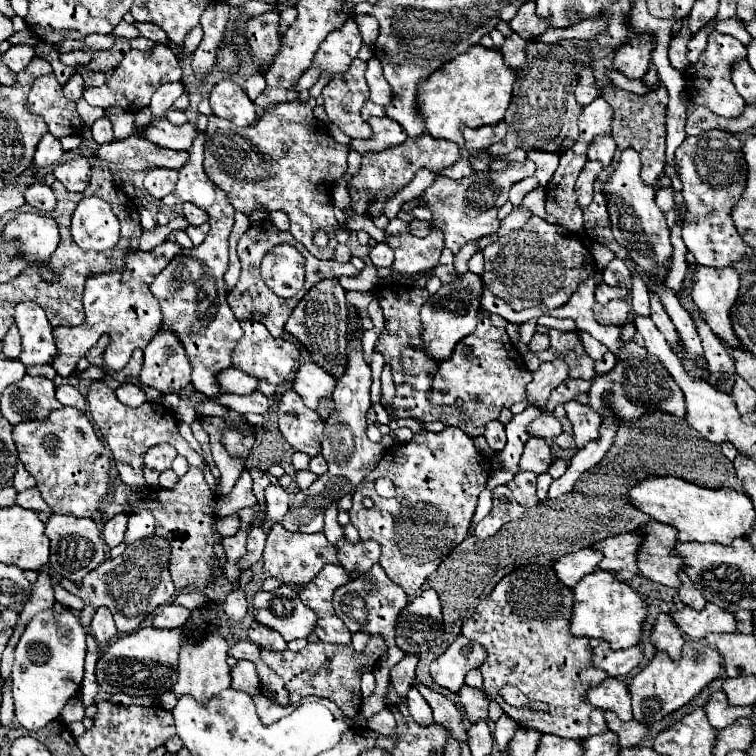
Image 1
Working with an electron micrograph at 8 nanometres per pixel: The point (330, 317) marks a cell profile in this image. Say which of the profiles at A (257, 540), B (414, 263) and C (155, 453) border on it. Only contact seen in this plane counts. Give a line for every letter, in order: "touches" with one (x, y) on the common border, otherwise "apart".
A: apart
B: apart
C: apart

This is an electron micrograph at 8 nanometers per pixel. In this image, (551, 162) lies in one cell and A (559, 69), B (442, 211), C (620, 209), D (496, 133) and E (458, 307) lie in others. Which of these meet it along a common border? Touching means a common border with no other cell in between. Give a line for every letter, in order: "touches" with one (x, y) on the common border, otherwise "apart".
A: touches (544, 151)
B: touches (534, 165)
C: apart
D: apart
E: apart

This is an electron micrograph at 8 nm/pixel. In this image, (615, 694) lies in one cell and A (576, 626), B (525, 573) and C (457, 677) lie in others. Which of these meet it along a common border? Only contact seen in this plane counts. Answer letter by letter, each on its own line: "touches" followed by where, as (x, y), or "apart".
A: apart
B: touches (589, 700)
C: apart

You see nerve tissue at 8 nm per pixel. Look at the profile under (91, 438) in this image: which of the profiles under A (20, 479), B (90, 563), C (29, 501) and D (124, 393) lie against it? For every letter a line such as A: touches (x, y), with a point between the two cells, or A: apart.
A: touches (28, 471)
B: touches (74, 515)
C: touches (44, 499)
D: apart

